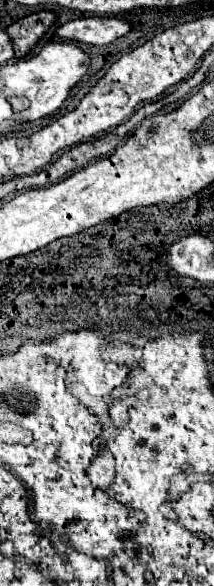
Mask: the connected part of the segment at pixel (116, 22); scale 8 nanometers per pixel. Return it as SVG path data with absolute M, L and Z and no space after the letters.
M89 16L89 18L77 18L71 22L61 24L55 34L63 40L75 40L83 44L109 44L115 38L121 38L131 30L129 22L123 18L111 18L111 16Z

